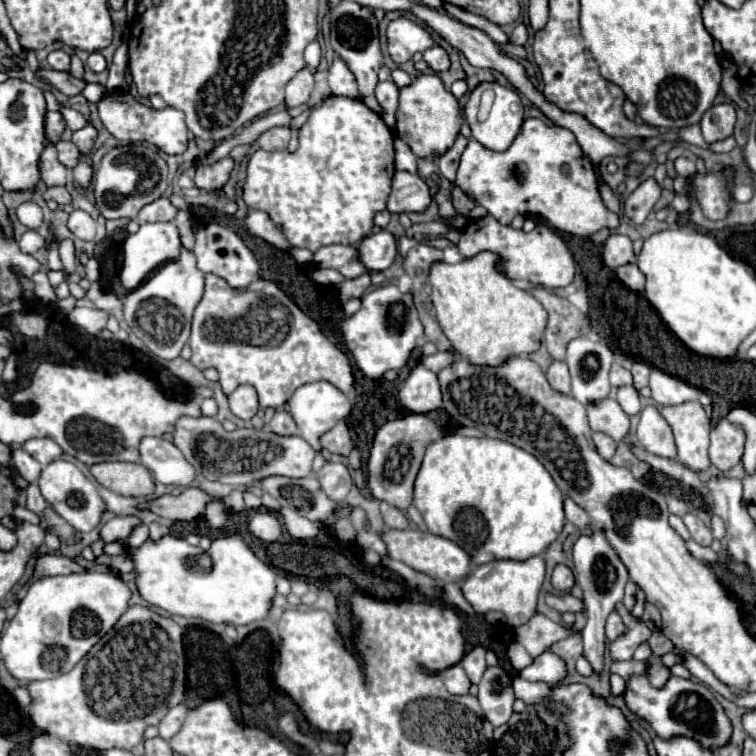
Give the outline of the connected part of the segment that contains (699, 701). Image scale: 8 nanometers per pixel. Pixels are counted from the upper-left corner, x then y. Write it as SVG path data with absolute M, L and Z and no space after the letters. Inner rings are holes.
M645 673L631 675L625 689L625 703L629 711L639 719L647 721L661 739L667 739L673 735L695 737L695 741L699 741L703 747L709 747L715 751L729 741L731 723L727 715L719 705L719 701L713 697L711 689L699 681L671 675L669 681L661 689L657 689L651 685Z

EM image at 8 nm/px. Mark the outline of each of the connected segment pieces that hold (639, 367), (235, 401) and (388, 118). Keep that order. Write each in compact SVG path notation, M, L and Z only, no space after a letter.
M635 363L633 365L633 369L631 369L631 375L633 375L633 385L637 387L637 389L643 389L643 387L647 387L647 383L649 383L649 371L651 371L651 367L647 365L647 363Z
M241 385L229 395L229 409L239 419L251 419L259 411L257 393L249 385Z
M385 81L385 83L379 83L377 89L375 89L375 97L379 101L379 105L383 107L385 115L383 115L383 121L387 123L387 127L391 131L395 131L395 111L399 107L399 87L393 83L393 81Z

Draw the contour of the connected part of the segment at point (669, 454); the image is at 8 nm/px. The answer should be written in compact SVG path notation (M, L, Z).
M645 407L641 411L641 421L637 425L637 439L643 445L643 449L653 455L665 459L677 457L677 447L673 441L671 427L667 425L667 421L663 421L661 413L655 407Z

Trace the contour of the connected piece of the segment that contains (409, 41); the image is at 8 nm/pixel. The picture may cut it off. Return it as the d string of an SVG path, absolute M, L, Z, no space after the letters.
M397 17L387 25L387 47L389 55L397 65L407 63L413 53L423 53L433 47L435 41L427 27L413 23L407 17Z

